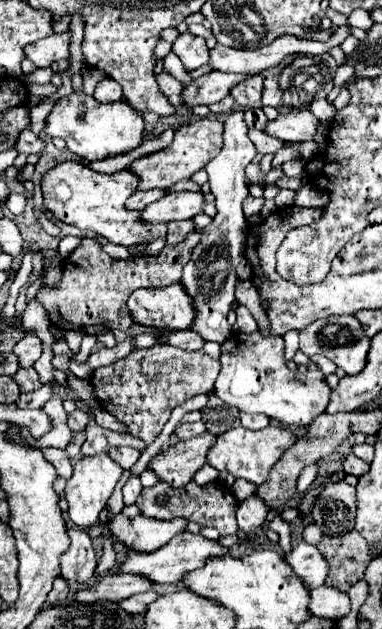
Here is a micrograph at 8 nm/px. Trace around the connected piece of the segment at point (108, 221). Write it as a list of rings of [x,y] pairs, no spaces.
[[[67,160],[51,168],[45,178],[41,180],[45,208],[51,210],[59,220],[79,226],[81,230],[95,230],[99,236],[107,238],[113,244],[135,246],[135,244],[149,244],[157,238],[165,238],[167,224],[149,224],[141,220],[141,212],[127,210],[125,200],[137,192],[139,176],[131,170],[119,170],[115,174],[101,174],[83,166],[77,160]]]

